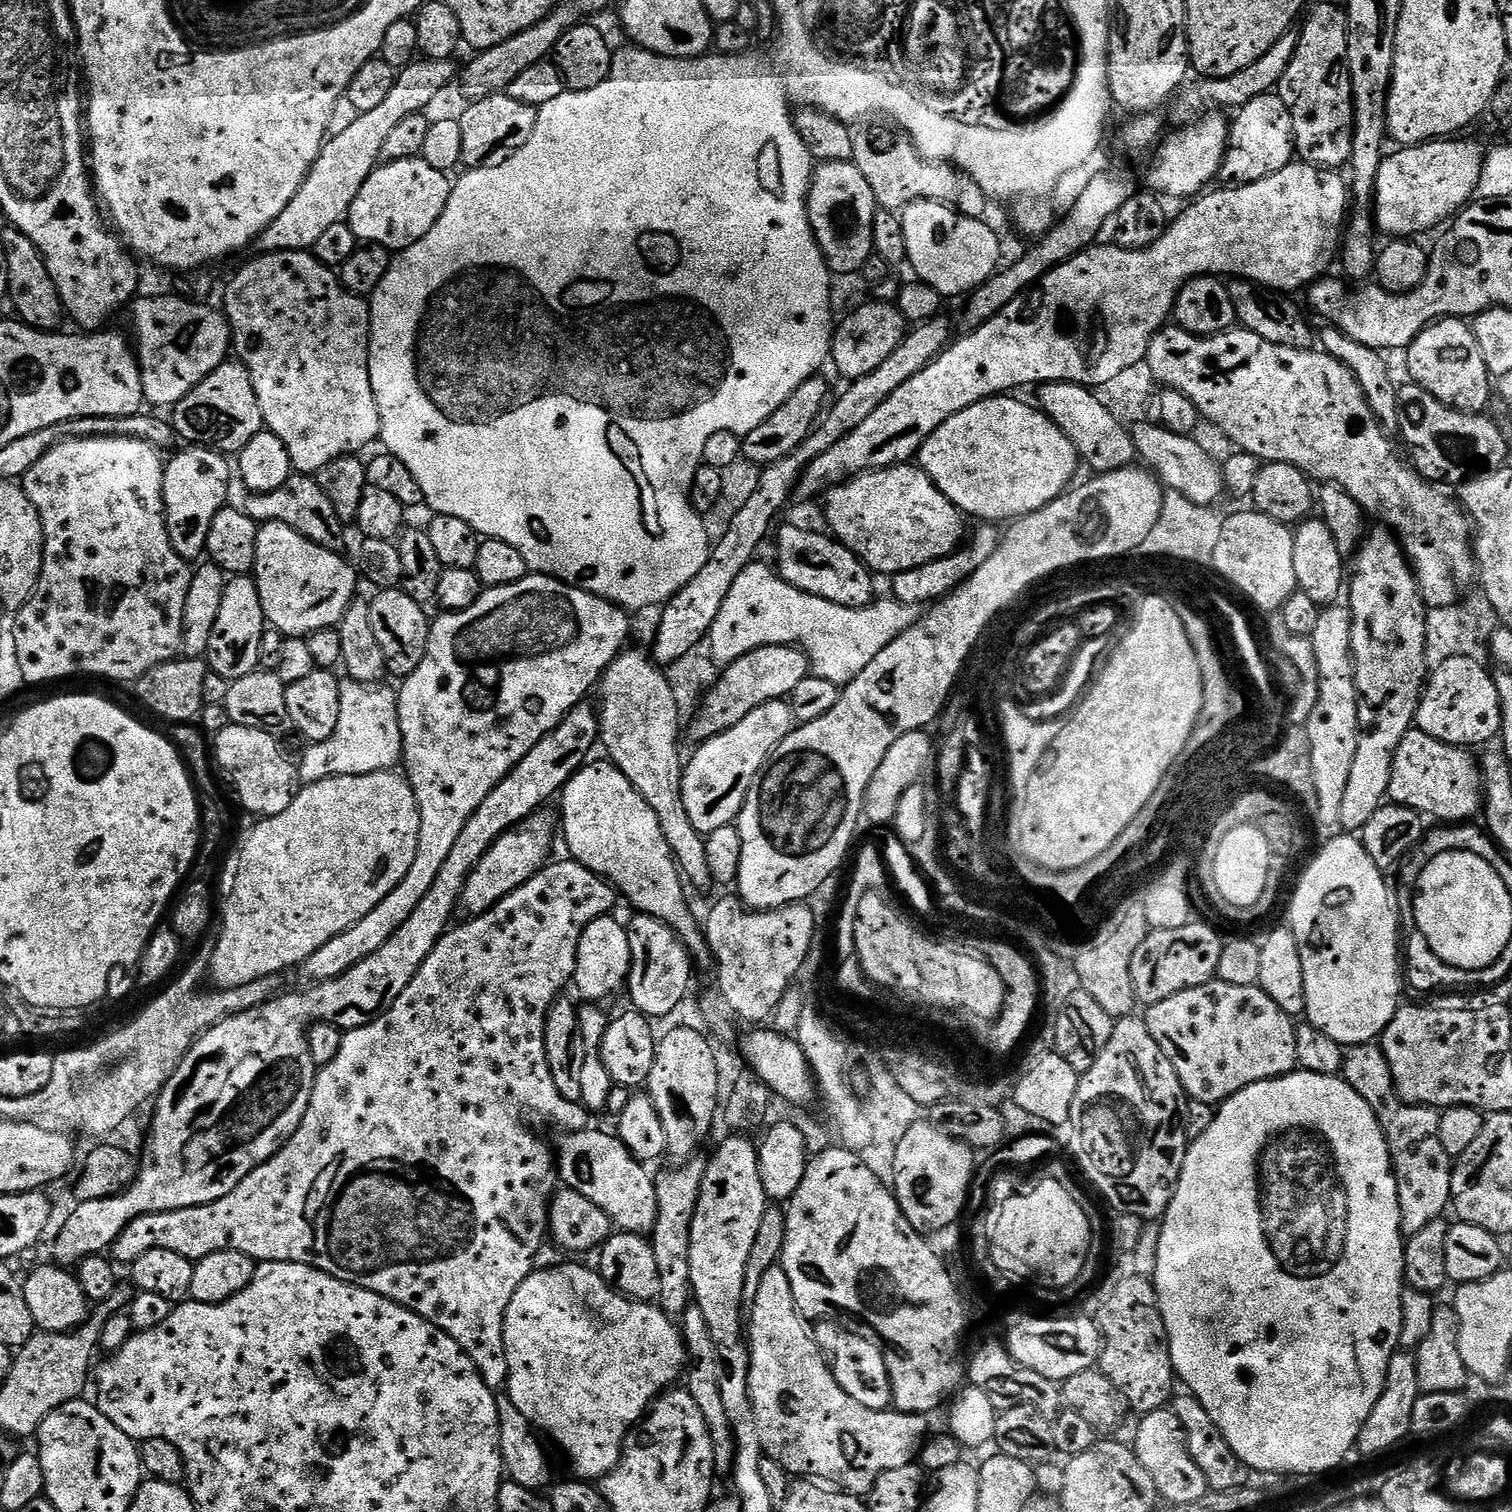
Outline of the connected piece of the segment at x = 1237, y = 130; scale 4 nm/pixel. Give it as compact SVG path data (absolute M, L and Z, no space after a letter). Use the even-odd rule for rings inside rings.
M1279 94L1254 98L1246 102L1235 116L1228 131L1228 149L1219 174L1219 179L1225 185L1235 186L1258 182L1270 174L1278 174L1278 170L1293 163L1296 156L1294 118Z

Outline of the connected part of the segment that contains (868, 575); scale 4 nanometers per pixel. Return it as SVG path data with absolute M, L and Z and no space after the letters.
M788 524L778 532L775 533L775 567L778 575L787 584L806 594L826 598L826 602L834 602L847 608L866 608L877 599L872 569L862 563L859 556L854 555L845 544L841 544L831 535L823 536L820 532L799 528L796 524Z

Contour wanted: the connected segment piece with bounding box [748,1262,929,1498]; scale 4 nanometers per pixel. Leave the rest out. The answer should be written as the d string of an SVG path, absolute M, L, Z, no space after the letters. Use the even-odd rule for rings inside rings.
M783 1263L770 1266L770 1270L762 1274L758 1298L754 1298L750 1312L752 1336L748 1397L754 1410L760 1445L764 1447L767 1459L778 1462L793 1477L815 1478L849 1492L851 1496L864 1498L871 1492L876 1479L886 1474L886 1470L898 1470L898 1466L911 1464L919 1457L929 1435L929 1417L919 1412L870 1410L842 1390L813 1333L805 1328L806 1322L796 1309L794 1290L790 1290L790 1278Z

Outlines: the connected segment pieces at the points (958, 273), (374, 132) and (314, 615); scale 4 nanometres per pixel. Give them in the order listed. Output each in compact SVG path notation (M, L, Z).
M915 200L902 212L902 230L906 230L907 263L925 284L934 286L941 297L967 297L981 288L998 271L1000 240L984 220L975 220L955 212L936 200Z
M417 58L406 67L399 69L394 87L390 90L390 94L386 99L375 108L375 110L366 110L360 113L358 122L354 122L348 127L343 134L331 137L320 149L318 158L314 162L314 166L310 170L310 174L306 174L306 182L302 182L302 186L298 190L298 194L294 194L294 198L290 202L290 206L286 206L286 210L282 210L282 214L278 214L278 218L274 218L272 225L265 230L258 241L259 251L265 252L307 252L314 247L321 236L329 226L345 223L350 206L354 206L354 198L358 198L358 190L362 190L362 186L366 182L366 178L370 178L370 174L381 163L380 155L382 154L382 146L386 146L386 138L390 133L403 122L405 118L410 118L410 114L415 112L424 112L435 102L440 96L440 91L451 82L457 79L458 64L455 59L450 60L430 60L427 58Z
M272 520L268 524L261 524L258 530L254 579L258 586L258 598L262 602L265 621L285 638L307 638L314 630L337 627L352 601L358 596L357 569L353 565L352 569L344 558L339 552L331 552L310 542L305 536L298 534L298 530L282 522Z

